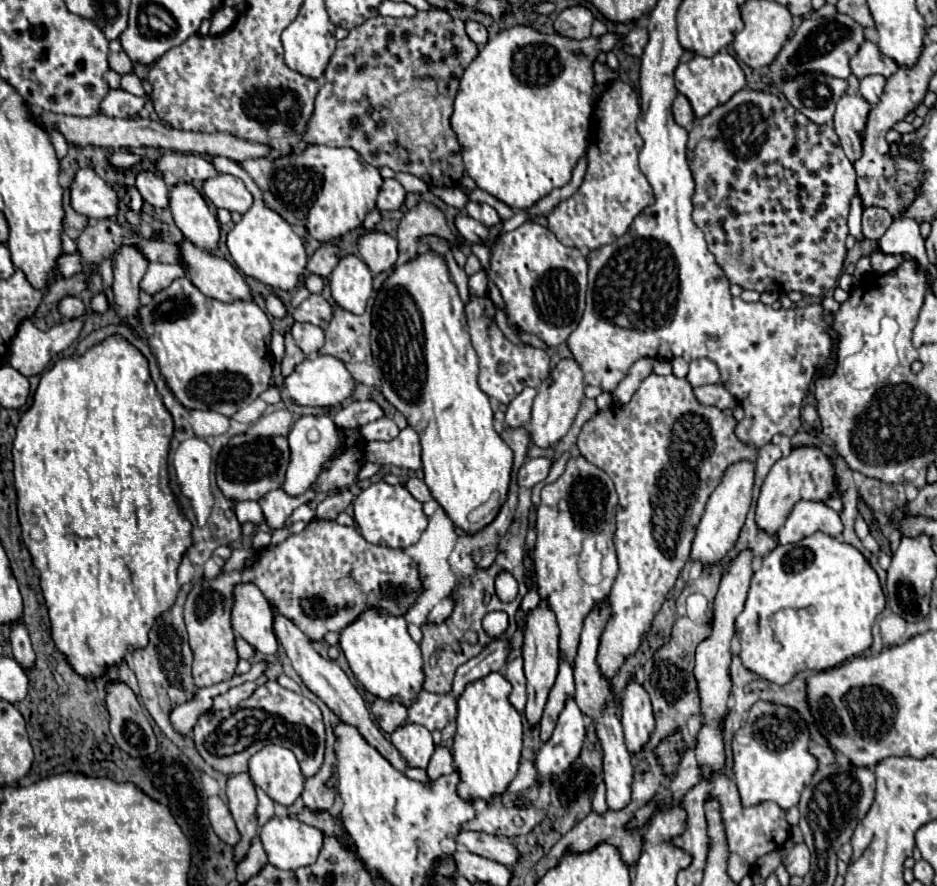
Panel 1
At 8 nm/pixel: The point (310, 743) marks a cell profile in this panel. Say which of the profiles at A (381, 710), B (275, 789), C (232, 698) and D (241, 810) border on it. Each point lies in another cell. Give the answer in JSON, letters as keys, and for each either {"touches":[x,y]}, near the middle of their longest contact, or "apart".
{"A":"apart","B":{"touches":[283,747]},"C":{"touches":[238,705]},"D":{"touches":[237,773]}}

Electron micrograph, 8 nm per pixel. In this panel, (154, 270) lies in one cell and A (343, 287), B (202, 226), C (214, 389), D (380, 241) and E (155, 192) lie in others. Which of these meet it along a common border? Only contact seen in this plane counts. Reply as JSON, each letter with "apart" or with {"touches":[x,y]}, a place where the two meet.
{"A":"apart","B":"apart","C":{"touches":[168,285]},"D":"apart","E":"apart"}

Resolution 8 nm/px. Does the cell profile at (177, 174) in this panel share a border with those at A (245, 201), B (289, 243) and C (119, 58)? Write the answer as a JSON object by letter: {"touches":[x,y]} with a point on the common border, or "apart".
{"A":{"touches":[209,178]},"B":{"touches":[215,166]},"C":"apart"}

